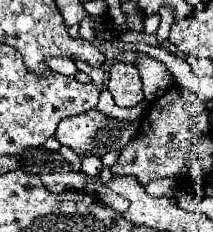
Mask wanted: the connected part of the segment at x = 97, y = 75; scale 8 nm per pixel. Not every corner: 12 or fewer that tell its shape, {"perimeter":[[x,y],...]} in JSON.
{"perimeter":[[74,58],[78,70],[92,78],[94,86],[102,90],[106,68],[90,66]]}

